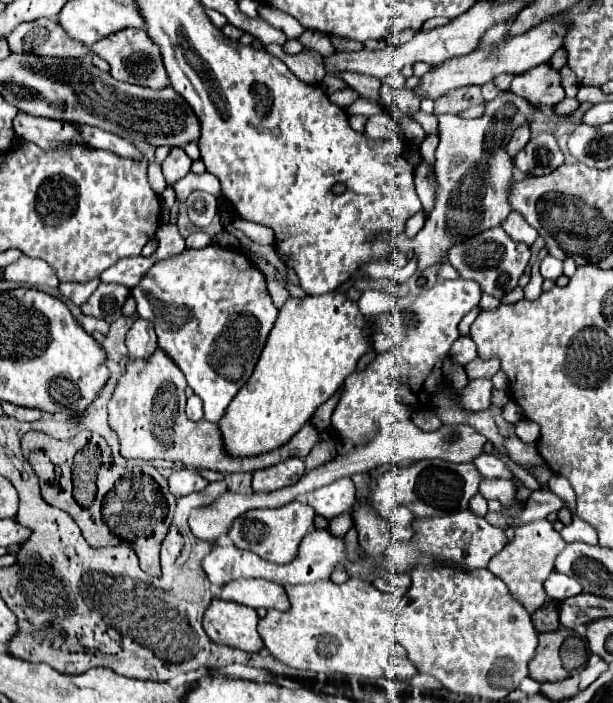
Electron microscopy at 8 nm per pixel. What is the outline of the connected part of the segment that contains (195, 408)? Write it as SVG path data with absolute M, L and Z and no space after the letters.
M195 394L187 400L187 416L189 416L189 420L201 420L201 418L203 418L201 400L199 400Z

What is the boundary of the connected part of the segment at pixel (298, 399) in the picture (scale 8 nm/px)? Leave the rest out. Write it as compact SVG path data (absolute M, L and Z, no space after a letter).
M341 292L289 298L279 310L277 322L267 338L267 344L259 356L251 378L237 392L233 402L227 406L223 418L219 420L225 452L233 458L249 458L287 444L309 422L313 412L341 388L345 378L355 372L357 360L371 350L369 332L369 322L359 312L357 302L351 302Z

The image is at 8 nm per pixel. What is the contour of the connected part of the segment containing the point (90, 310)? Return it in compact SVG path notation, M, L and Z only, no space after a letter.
M101 282L99 288L89 296L85 304L81 304L81 312L85 316L95 316L105 322L115 322L121 318L121 308L127 300L129 288L123 284L107 284Z

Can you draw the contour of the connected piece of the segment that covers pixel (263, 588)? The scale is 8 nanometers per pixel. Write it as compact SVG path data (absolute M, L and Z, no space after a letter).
M251 578L251 580L231 580L227 582L217 598L227 602L237 602L249 608L275 608L275 610L287 610L289 600L285 594L285 588L277 582L269 582L263 578Z

